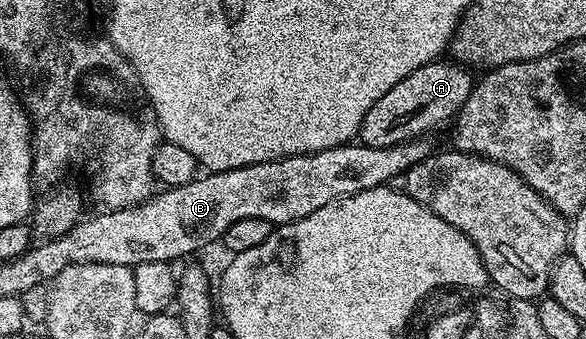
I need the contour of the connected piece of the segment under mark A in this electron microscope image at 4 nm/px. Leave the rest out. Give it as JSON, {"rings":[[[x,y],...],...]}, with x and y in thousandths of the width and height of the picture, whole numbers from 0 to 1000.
{"rings":[[[744,180],[718,192],[718,204],[705,204],[698,227],[677,239],[630,333],[613,372],[611,419],[626,434],[662,434],[689,422],[700,410],[727,401],[729,386],[749,375],[756,360],[775,354],[783,324],[794,310],[807,254],[805,212],[788,186],[775,180]]]}

